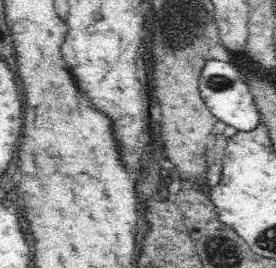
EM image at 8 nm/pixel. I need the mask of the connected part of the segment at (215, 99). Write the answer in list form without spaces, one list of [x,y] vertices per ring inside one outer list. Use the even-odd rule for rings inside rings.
[[[218,59],[206,60],[199,75],[199,92],[208,109],[221,122],[238,131],[252,131],[258,127],[259,111],[255,106],[252,91],[245,74],[240,73],[236,65]]]

